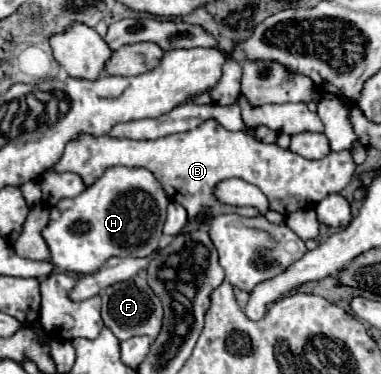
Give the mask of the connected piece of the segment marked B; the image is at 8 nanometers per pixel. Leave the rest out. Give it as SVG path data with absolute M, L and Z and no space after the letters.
M208 120L196 130L170 134L158 140L120 140L108 134L78 134L78 138L66 144L62 158L48 172L74 172L84 180L86 186L90 186L110 166L150 170L162 184L166 196L182 204L190 216L200 214L204 206L212 206L212 218L228 212L236 212L240 216L258 216L256 208L222 204L214 194L216 184L222 180L242 178L248 184L258 186L268 198L270 208L286 216L294 210L314 208L324 196L344 190L356 168L350 154L330 152L322 160L308 160L292 154L290 150L282 150L276 144L256 142L250 132L230 132L218 122Z

